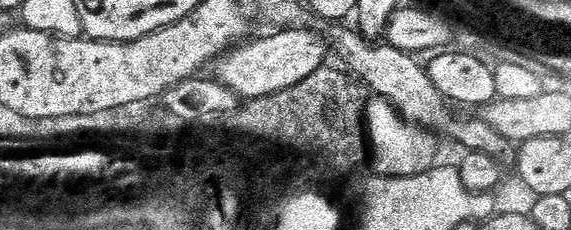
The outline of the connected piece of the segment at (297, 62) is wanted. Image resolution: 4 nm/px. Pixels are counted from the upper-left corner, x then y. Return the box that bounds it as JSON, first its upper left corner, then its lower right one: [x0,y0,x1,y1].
[214,28,326,101]

